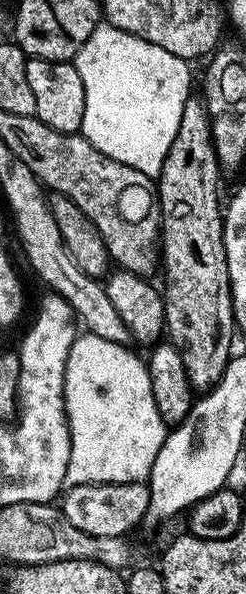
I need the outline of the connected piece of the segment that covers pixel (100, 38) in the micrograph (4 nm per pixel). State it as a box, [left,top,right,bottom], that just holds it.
[72,23,191,179]

